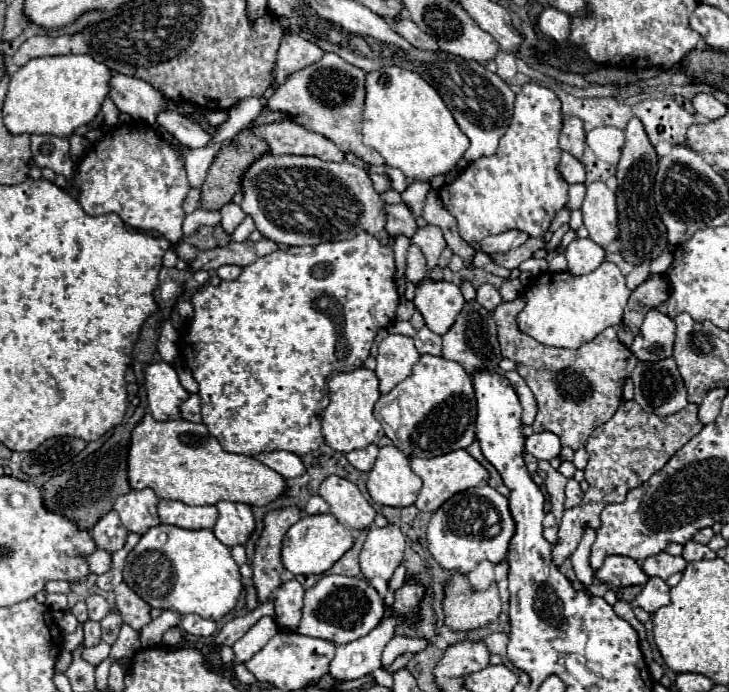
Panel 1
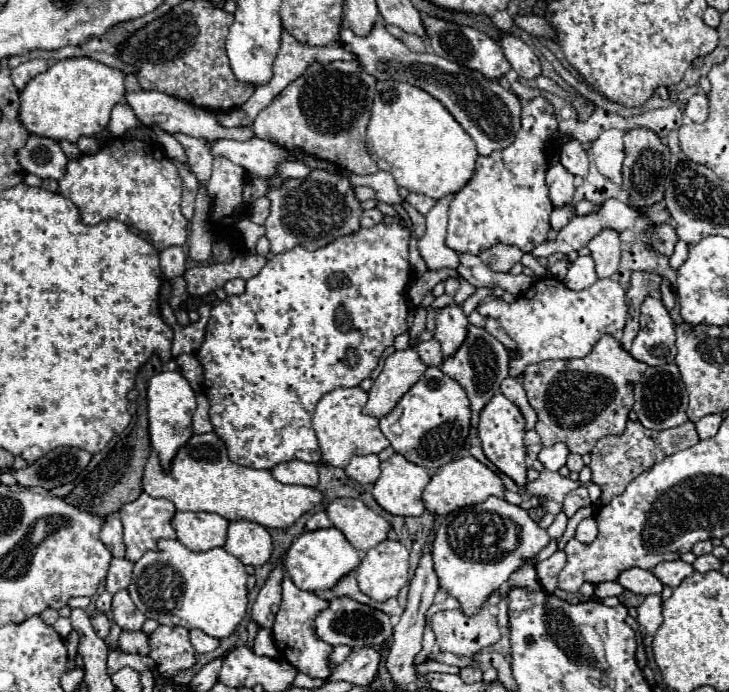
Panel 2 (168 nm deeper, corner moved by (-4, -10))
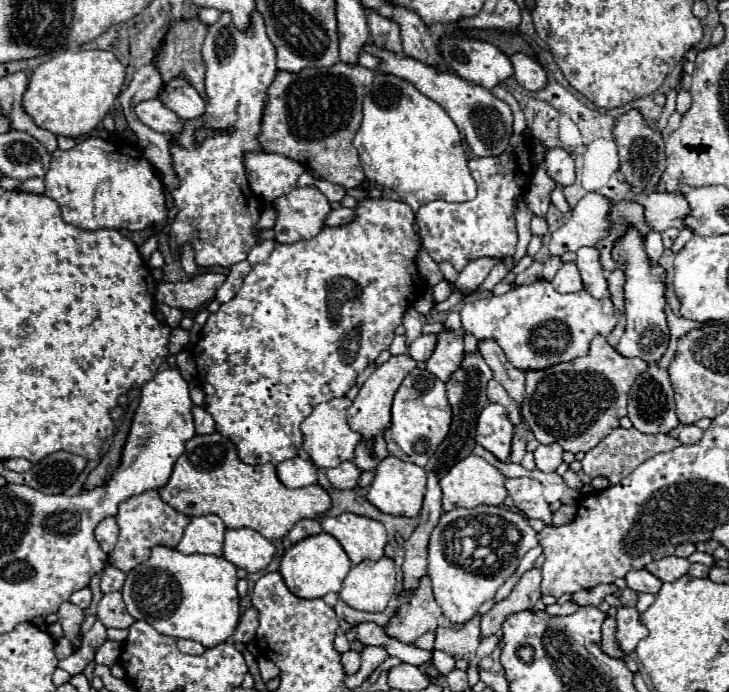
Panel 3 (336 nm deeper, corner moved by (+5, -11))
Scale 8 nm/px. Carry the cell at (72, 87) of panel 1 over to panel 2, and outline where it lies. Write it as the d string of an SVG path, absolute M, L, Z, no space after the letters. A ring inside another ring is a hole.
M68 58L54 62L46 72L34 76L24 90L20 92L20 124L36 136L44 136L56 142L68 140L68 142L78 142L82 136L94 136L102 132L108 124L112 108L122 102L124 98L124 72L110 68L102 62L96 62L92 58Z

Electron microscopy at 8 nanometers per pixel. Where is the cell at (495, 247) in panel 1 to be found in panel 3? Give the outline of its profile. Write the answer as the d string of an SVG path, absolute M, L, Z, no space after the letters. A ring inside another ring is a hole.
M485 257L469 261L467 267L459 273L459 277L455 281L455 287L465 295L475 293L479 289L479 285L487 279L487 275L489 275L491 267L495 265L495 261L497 259L485 259Z

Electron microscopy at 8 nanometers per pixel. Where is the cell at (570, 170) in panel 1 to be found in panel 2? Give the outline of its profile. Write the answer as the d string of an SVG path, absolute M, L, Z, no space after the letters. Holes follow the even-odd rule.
M560 162L552 164L548 174L546 174L546 184L550 188L550 200L554 206L564 206L570 204L576 186L574 186L574 174L570 174Z

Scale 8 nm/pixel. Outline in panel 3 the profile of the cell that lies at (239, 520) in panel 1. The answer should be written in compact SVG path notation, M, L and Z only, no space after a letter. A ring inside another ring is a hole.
M229 529L223 557L247 573L257 573L273 561L275 545L253 529Z

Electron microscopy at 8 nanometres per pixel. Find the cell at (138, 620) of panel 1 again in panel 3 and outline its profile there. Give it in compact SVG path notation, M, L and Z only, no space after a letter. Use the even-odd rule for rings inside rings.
M111 591L111 593L103 595L103 599L99 601L99 607L97 607L97 617L101 619L101 623L105 623L105 627L127 629L135 623L135 619L127 613L119 591Z

